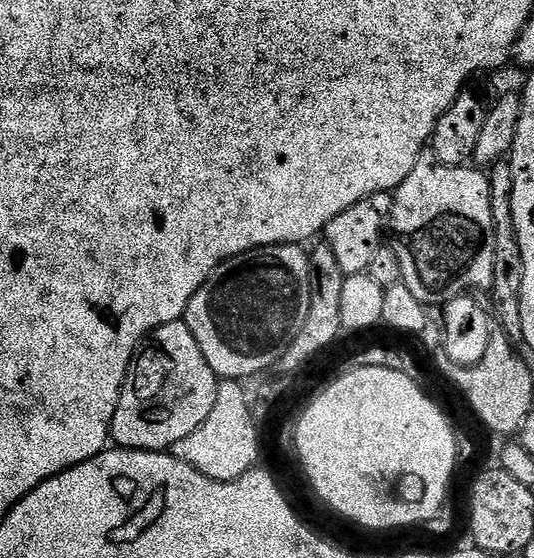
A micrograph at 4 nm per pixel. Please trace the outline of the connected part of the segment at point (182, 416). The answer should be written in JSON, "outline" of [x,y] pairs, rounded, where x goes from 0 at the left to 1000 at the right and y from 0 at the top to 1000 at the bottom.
{"outline":[[[348,577],[301,582],[262,615],[245,642],[219,740],[212,740],[206,792],[242,808],[311,810],[391,747],[412,685]]]}

